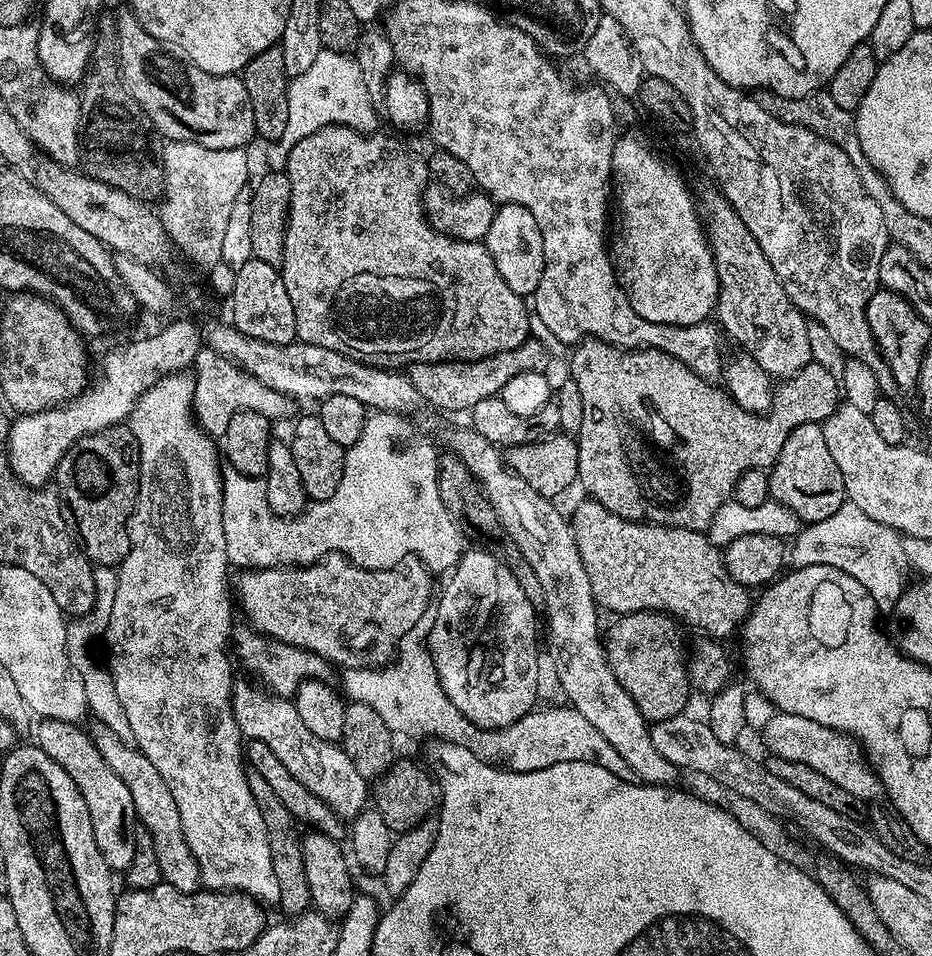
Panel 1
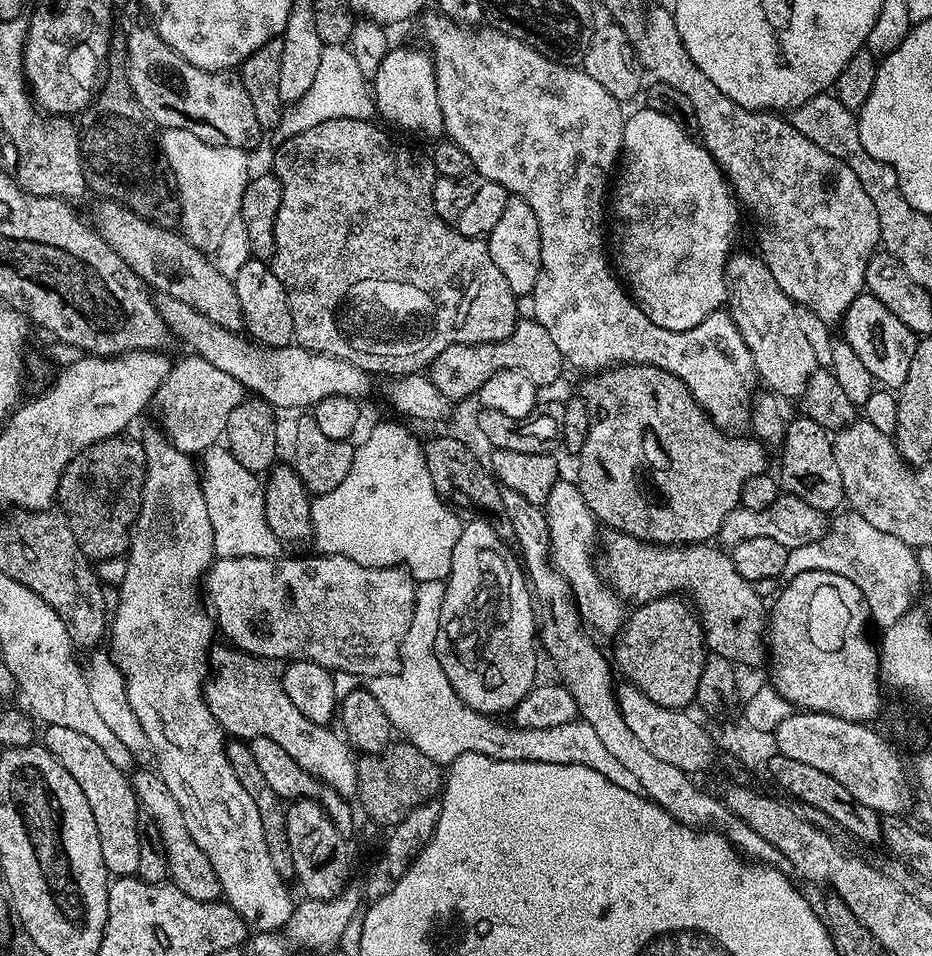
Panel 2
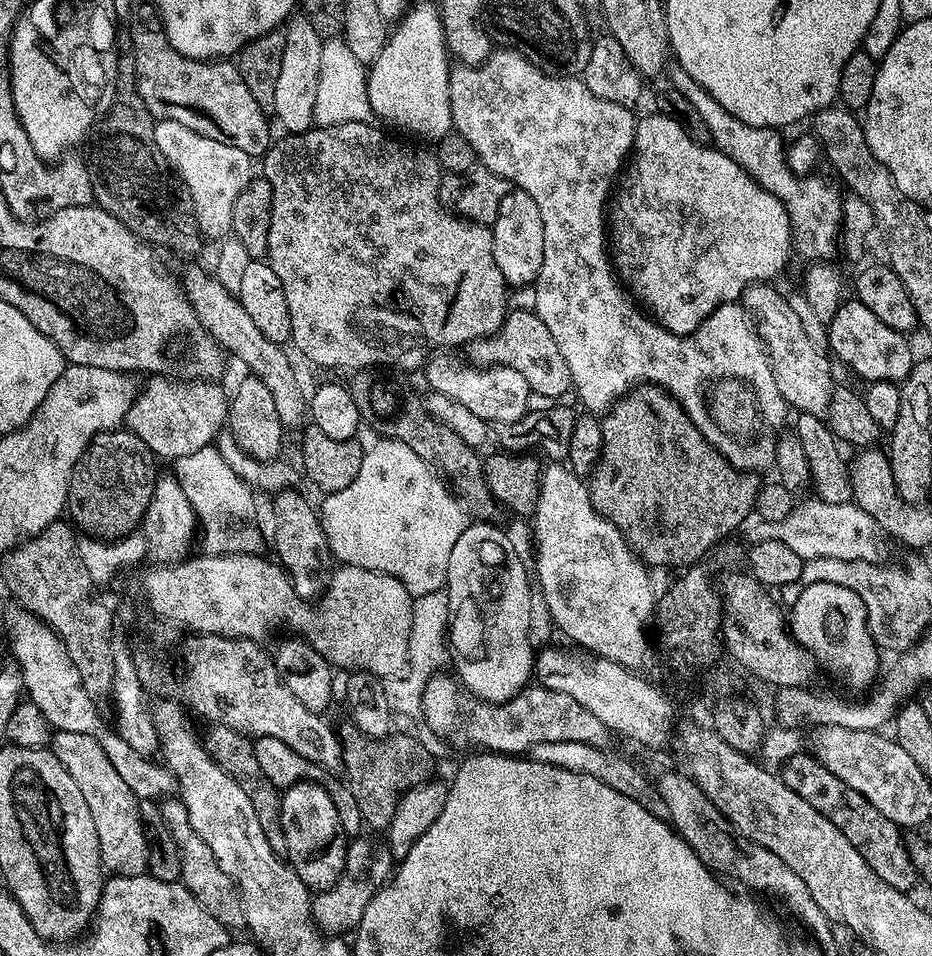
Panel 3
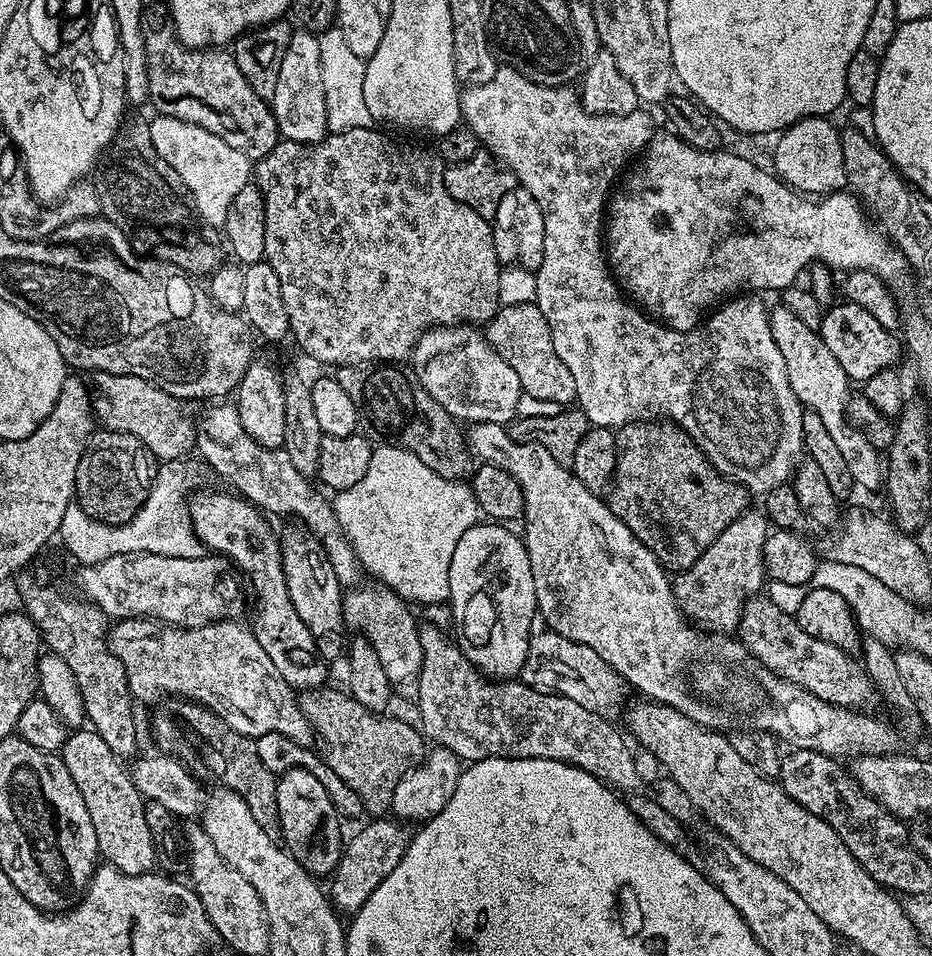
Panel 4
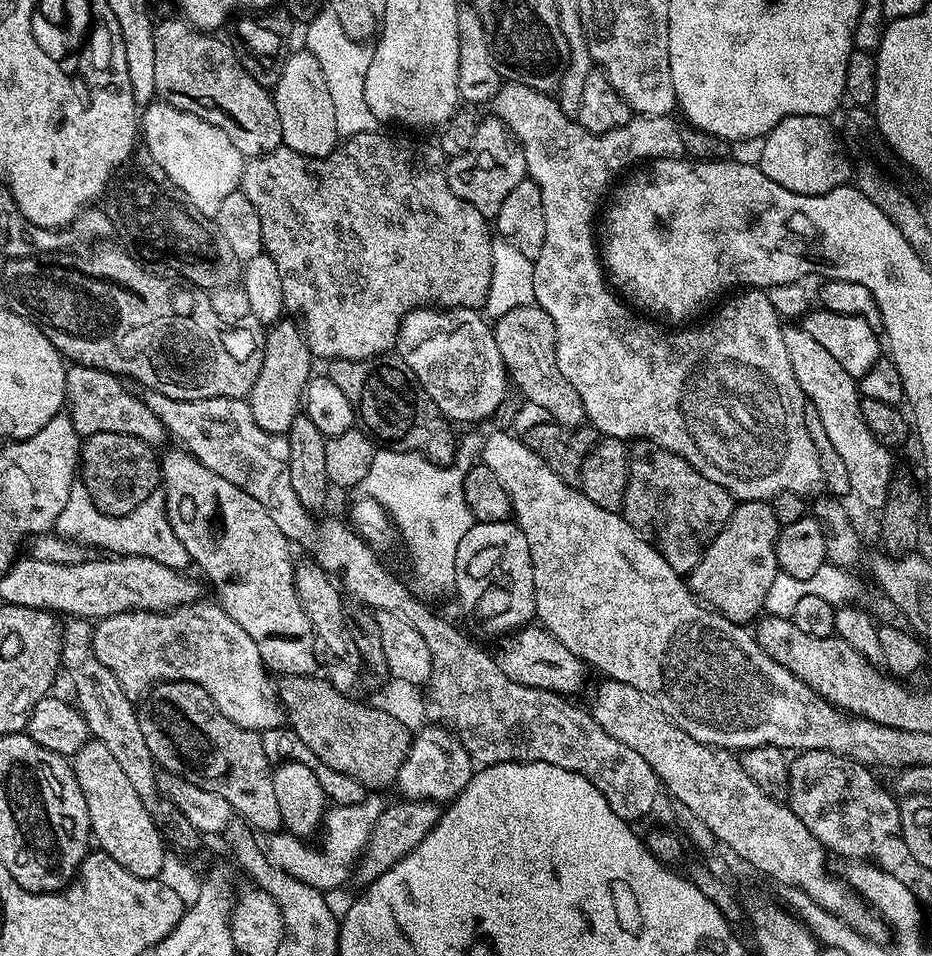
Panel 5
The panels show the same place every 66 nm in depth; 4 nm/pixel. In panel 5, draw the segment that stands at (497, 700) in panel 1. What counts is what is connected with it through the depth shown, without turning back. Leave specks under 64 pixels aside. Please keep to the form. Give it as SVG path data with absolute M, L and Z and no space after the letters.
M508 520L473 523L466 538L458 542L454 596L460 599L466 611L484 620L484 628L488 632L511 634L535 617L536 595L530 546L526 542L526 534L522 534L515 523Z

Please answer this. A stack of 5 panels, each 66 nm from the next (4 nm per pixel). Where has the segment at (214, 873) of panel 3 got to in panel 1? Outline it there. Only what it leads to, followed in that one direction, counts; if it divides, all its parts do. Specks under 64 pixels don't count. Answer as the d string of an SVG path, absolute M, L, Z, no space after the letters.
M99 722L93 723L90 735L94 746L98 746L98 754L106 758L106 766L126 782L126 790L130 790L130 798L134 798L136 819L146 830L150 830L150 838L154 840L154 854L158 854L158 870L163 883L174 886L174 890L183 892L199 892L202 888L198 862L194 854L190 854L190 846L186 846L186 834L182 834L182 818L178 814L178 802L174 802L174 794L170 794L170 786L162 782L162 774L134 746L127 748L125 737L114 734L110 726Z

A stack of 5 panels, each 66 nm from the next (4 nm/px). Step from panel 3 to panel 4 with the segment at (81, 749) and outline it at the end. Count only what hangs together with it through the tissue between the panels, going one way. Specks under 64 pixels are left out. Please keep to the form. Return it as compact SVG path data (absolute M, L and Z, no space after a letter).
M88 726L69 731L58 755L66 770L70 770L70 778L74 778L74 786L78 786L82 802L86 802L90 822L94 822L100 856L122 870L122 874L141 876L153 871L158 861L150 826L146 826L145 799L134 786L125 761L116 756L114 750L106 746L105 740Z

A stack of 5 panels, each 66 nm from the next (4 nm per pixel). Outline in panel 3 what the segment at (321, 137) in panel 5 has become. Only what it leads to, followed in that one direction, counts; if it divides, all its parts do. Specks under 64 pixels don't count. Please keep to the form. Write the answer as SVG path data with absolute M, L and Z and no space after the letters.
M296 14L286 24L286 50L282 53L282 74L274 86L274 106L271 111L280 119L288 134L308 131L314 124L314 98L318 98L318 74L322 66L324 40L310 26L303 14Z

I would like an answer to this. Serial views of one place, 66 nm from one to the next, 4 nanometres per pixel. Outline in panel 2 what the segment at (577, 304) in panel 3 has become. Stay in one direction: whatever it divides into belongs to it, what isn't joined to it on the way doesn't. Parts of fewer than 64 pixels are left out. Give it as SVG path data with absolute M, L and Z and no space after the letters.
M435 15L428 16L424 20L425 42L423 41L423 43L430 49L432 57L436 85L438 86L438 106L442 108L444 136L453 140L458 146L462 146L462 150L466 150L466 158L470 158L475 175L485 176L494 182L498 182L498 186L502 186L513 197L525 200L530 206L530 210L534 210L534 218L538 218L540 237L542 238L542 266L538 274L538 282L530 295L534 298L535 319L544 327L546 334L550 334L554 346L558 346L558 350L563 354L565 361L571 367L573 364L576 368L585 368L588 374L596 374L601 370L608 370L613 366L622 364L649 364L655 368L661 368L677 376L687 386L692 397L701 404L704 413L716 423L717 428L721 430L744 430L740 428L745 427L747 429L752 418L754 405L752 391L755 390L756 384L758 385L758 373L754 358L731 315L727 311L721 310L710 314L701 324L685 332L662 330L662 326L654 326L654 322L650 322L650 318L646 318L646 314L642 314L642 310L635 300L628 295L623 283L614 275L614 268L610 263L609 253L606 251L606 197L610 192L610 177L622 156L622 134L624 133L626 112L620 109L623 108L621 101L614 99L599 82L594 82L594 78L590 78L590 74L586 74L583 67L556 64L550 58L542 55L541 52L537 52L525 40L519 40L510 34L502 34L497 28L491 26L480 26L472 31L465 25L457 24L449 16Z

